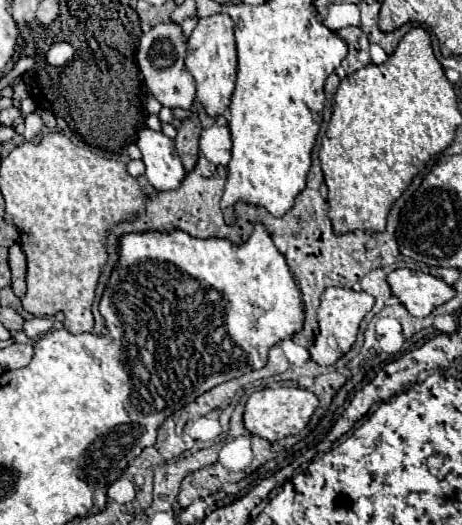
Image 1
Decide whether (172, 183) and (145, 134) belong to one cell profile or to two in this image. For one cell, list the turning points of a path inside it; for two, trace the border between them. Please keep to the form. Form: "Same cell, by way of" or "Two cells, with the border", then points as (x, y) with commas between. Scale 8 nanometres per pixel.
Same cell, by way of (165, 182), (159, 171)

